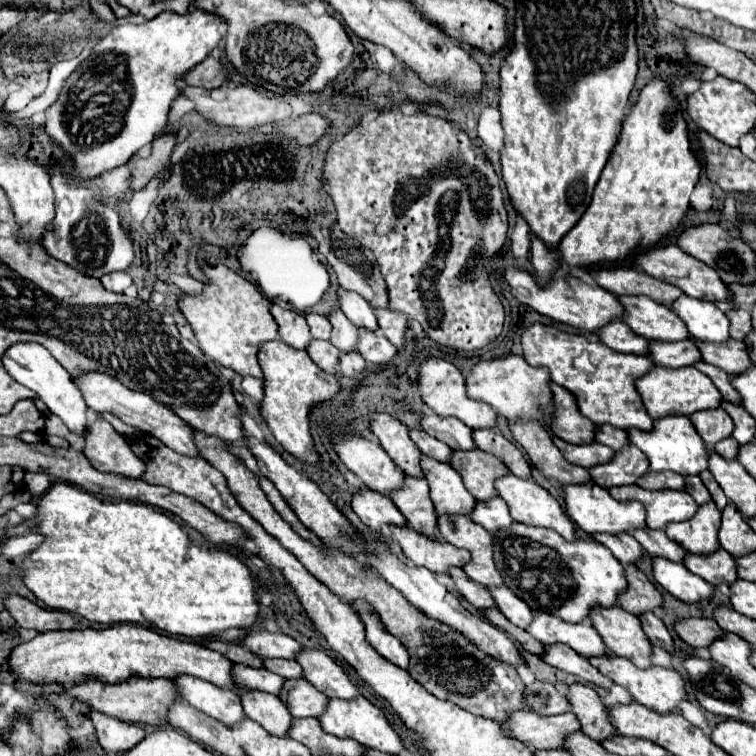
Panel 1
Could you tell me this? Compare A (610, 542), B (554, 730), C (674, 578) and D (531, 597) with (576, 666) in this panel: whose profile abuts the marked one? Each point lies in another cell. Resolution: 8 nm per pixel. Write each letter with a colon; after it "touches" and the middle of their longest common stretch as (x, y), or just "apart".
A: apart
B: apart
C: apart
D: apart

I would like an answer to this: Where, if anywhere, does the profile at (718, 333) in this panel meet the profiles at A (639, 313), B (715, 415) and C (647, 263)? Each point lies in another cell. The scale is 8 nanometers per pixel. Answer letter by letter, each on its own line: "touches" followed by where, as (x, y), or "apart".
A: touches (682, 320)
B: apart
C: touches (699, 298)

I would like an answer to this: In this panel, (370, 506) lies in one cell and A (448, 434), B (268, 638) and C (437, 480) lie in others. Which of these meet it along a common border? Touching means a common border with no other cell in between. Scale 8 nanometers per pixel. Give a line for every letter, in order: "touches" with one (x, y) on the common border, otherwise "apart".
A: apart
B: apart
C: apart

